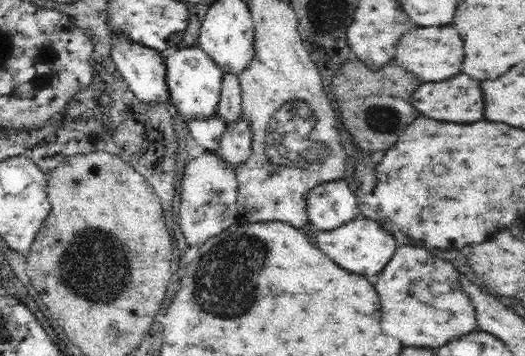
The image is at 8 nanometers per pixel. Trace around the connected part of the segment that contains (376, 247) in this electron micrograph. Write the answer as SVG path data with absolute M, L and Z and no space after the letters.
M355 218L341 224L337 230L329 230L319 232L317 234L317 242L319 242L319 248L333 260L337 262L341 268L349 270L349 272L355 272L355 274L363 274L365 278L369 278L369 282L377 282L377 276L385 264L391 260L393 252L395 252L395 238L385 232L375 220L367 220L367 218Z

